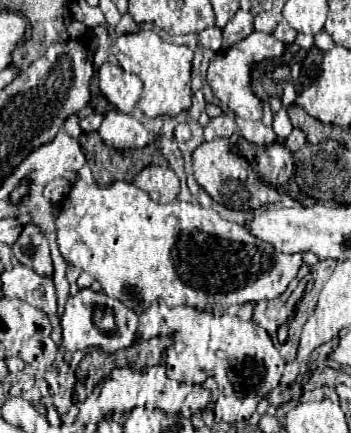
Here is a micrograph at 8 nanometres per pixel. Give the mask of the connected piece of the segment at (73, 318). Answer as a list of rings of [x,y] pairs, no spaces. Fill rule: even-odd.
[[[83,288],[79,290],[75,296],[69,296],[67,298],[67,304],[65,304],[65,312],[61,316],[61,328],[63,328],[63,346],[69,350],[69,352],[75,352],[75,350],[85,350],[85,348],[101,348],[105,352],[115,352],[119,348],[127,348],[133,338],[135,338],[135,332],[137,332],[137,316],[127,310],[123,306],[123,320],[115,318],[115,332],[103,332],[99,326],[97,326],[97,320],[101,316],[101,308],[103,306],[109,306],[113,308],[115,312],[115,306],[113,306],[113,300],[109,300],[103,292],[93,292],[91,288]]]

